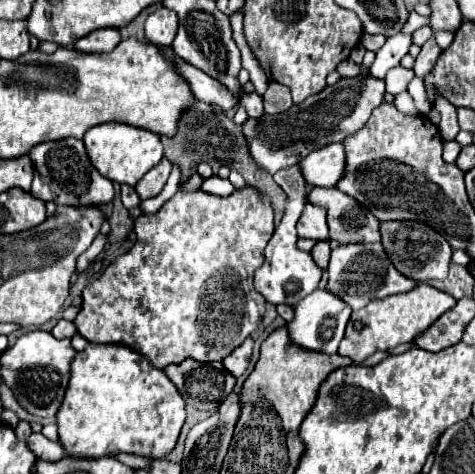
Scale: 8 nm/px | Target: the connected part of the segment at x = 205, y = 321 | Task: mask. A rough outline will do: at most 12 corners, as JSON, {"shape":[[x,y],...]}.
{"shape":[[177,192],[83,290],[153,366],[255,332],[269,196]]}

